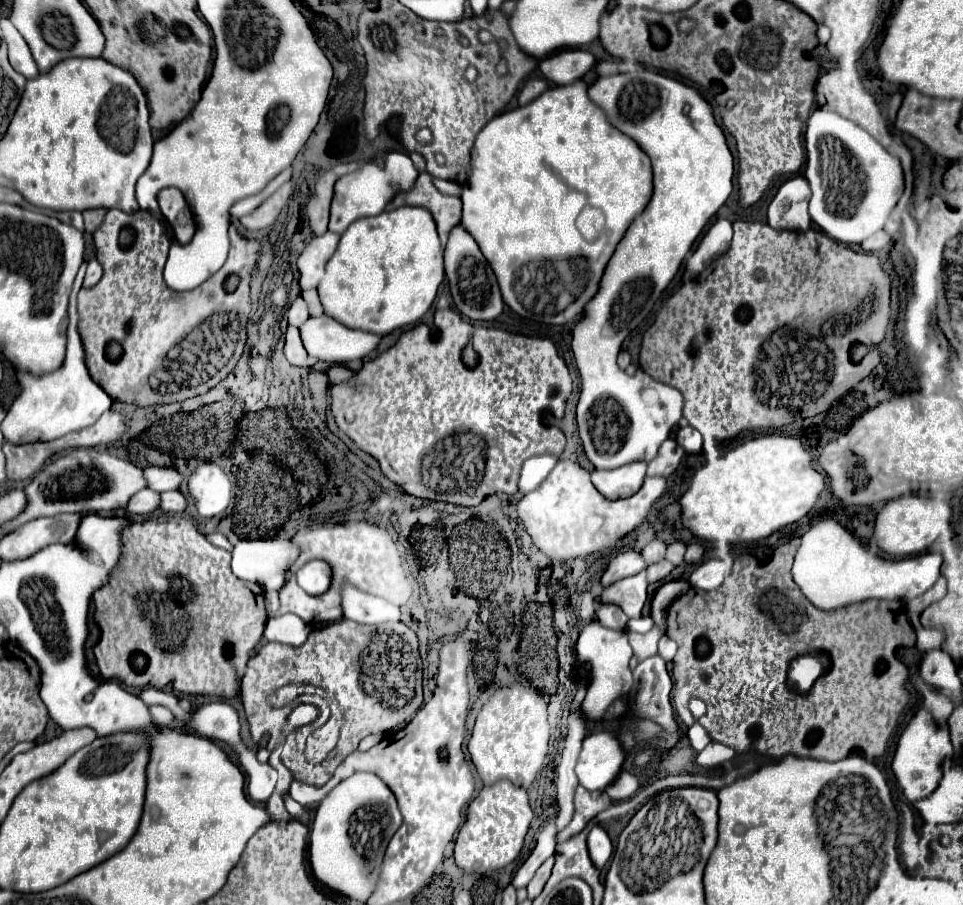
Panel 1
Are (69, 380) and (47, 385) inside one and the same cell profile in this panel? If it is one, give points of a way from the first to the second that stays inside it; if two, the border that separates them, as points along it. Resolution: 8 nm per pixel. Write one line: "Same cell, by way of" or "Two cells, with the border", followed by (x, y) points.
Same cell, by way of (59, 389)

